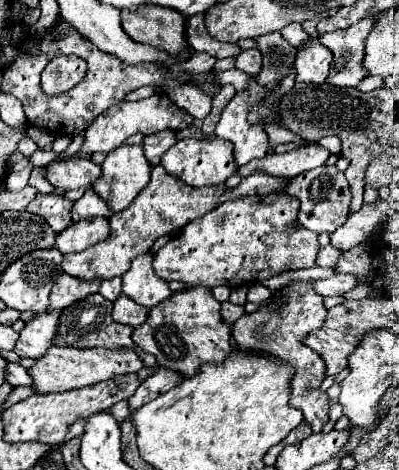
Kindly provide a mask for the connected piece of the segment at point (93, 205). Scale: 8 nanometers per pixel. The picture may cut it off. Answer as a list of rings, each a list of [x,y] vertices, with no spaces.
[[[86,190],[84,196],[74,202],[74,208],[72,208],[72,220],[78,222],[80,218],[94,218],[94,216],[104,216],[104,218],[110,218],[112,216],[112,210],[108,206],[108,202],[100,196],[96,196],[94,190]]]

